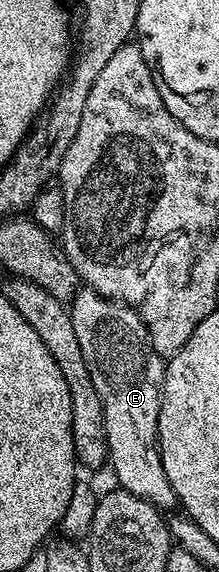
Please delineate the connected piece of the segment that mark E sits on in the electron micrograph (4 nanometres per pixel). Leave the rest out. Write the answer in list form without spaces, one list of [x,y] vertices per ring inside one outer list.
[[[81,289],[71,300],[69,316],[75,325],[83,361],[87,361],[87,373],[91,373],[91,382],[95,384],[95,393],[99,393],[99,401],[103,401],[109,446],[107,463],[110,468],[113,466],[113,471],[121,482],[118,483],[120,490],[130,491],[135,497],[147,500],[152,507],[158,509],[176,508],[177,494],[175,489],[171,489],[171,481],[167,481],[167,473],[163,473],[161,446],[157,444],[157,422],[161,408],[161,386],[165,383],[166,360],[153,351],[145,323],[139,313],[126,303],[104,299],[97,291]]]

